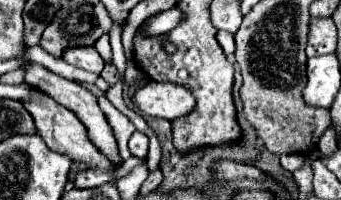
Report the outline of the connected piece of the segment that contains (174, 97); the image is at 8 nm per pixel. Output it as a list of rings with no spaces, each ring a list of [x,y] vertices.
[[[148,82],[144,88],[134,92],[132,104],[146,116],[172,122],[188,116],[196,106],[196,98],[188,88],[172,82]]]

